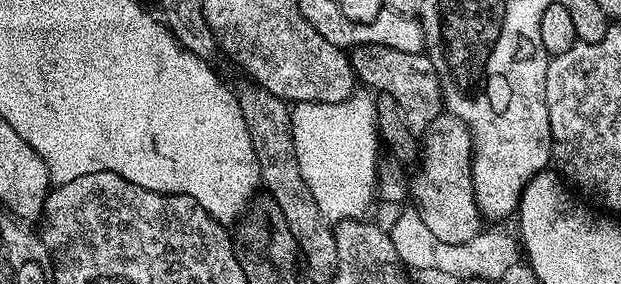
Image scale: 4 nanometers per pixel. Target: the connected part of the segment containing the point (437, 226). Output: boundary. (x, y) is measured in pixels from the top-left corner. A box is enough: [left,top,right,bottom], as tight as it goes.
[410,114,484,244]

